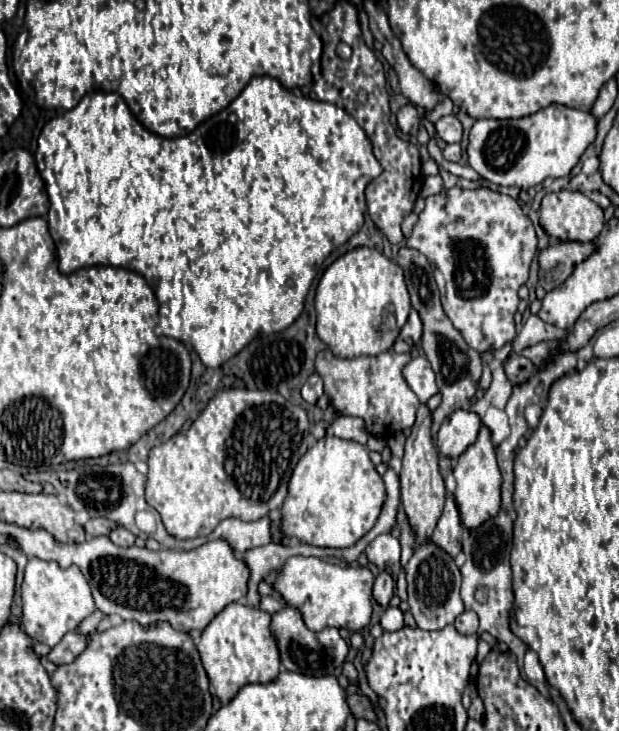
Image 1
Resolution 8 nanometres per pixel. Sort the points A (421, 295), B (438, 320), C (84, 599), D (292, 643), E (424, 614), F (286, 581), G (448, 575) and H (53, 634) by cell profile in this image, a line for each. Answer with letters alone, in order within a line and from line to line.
A B
C H
D
E G
F

